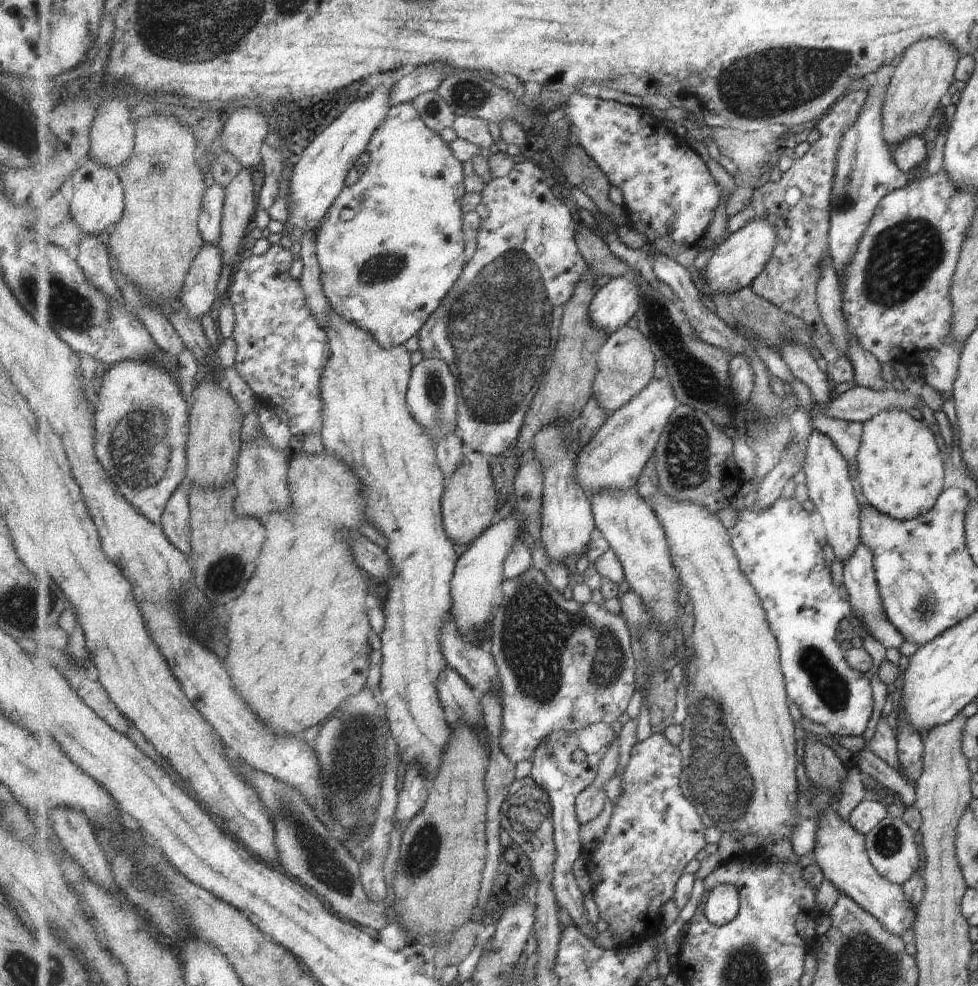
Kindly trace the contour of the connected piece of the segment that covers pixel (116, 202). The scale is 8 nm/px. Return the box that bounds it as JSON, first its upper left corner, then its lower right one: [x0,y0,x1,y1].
[67,160,125,237]

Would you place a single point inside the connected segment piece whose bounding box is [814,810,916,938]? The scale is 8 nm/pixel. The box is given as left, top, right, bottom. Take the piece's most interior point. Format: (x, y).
(840, 853)

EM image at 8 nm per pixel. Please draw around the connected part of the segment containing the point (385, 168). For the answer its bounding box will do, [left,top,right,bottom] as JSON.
[317,102,468,348]

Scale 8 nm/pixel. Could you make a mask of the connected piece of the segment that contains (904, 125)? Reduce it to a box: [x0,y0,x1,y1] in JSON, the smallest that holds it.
[881,38,959,151]

